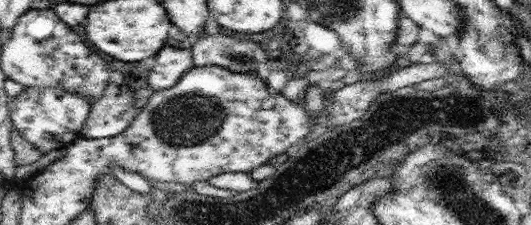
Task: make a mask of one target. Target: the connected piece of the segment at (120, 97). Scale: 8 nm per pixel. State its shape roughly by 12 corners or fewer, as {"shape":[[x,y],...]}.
{"shape":[[122,73],[110,82],[82,127],[84,138],[122,134],[138,114]]}

